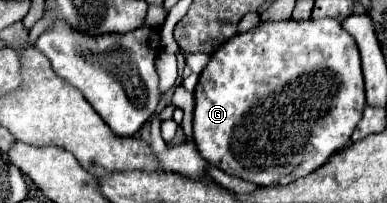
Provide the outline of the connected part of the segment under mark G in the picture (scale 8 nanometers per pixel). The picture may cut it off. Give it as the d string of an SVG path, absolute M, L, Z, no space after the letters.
M321 18L321 20L285 20L285 22L261 22L257 28L237 34L227 40L213 56L207 68L199 76L199 84L195 88L195 114L193 114L193 140L197 144L199 154L211 162L213 166L221 168L229 176L243 178L247 182L255 182L257 186L277 186L289 184L297 178L311 174L313 170L321 168L333 154L349 144L353 130L357 128L361 114L365 110L365 88L361 76L361 60L359 50L351 34L343 30L335 18Z

